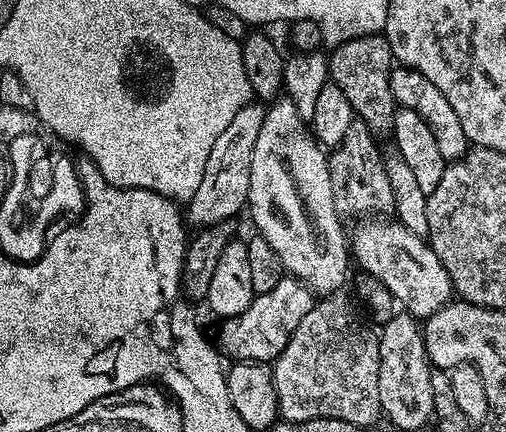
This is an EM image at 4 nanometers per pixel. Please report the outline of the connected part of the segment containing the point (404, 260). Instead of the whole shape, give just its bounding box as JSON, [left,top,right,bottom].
[349,217,453,321]

